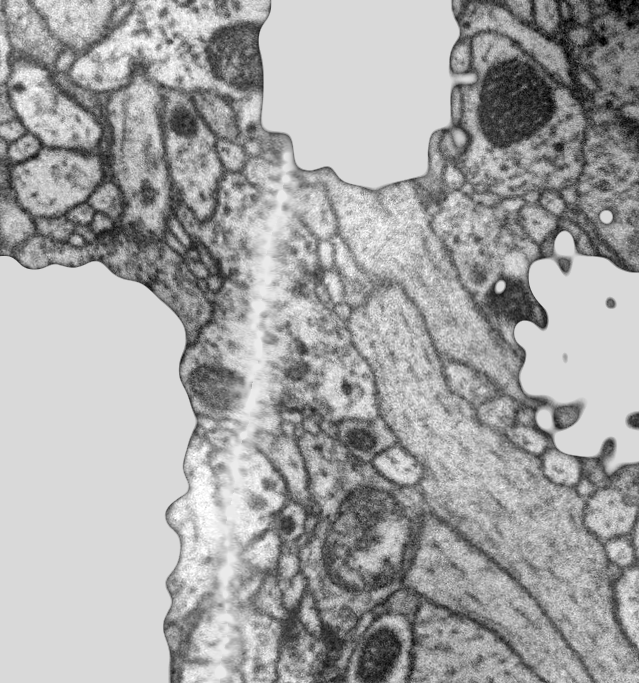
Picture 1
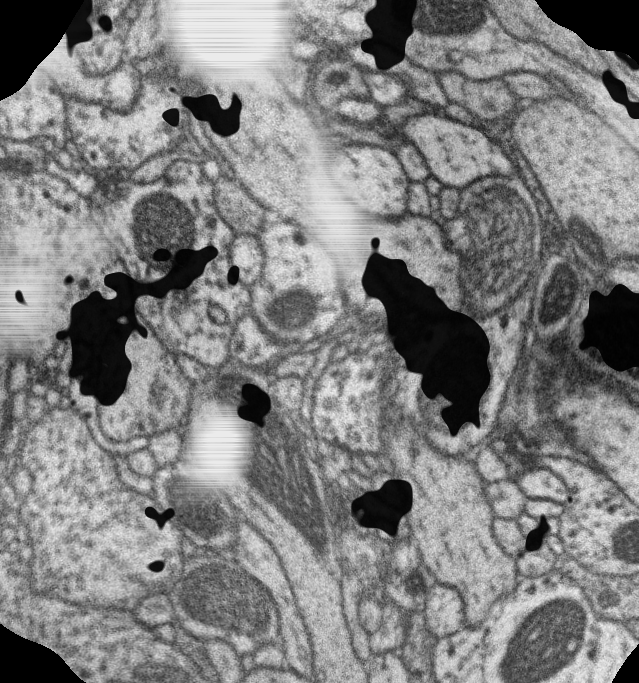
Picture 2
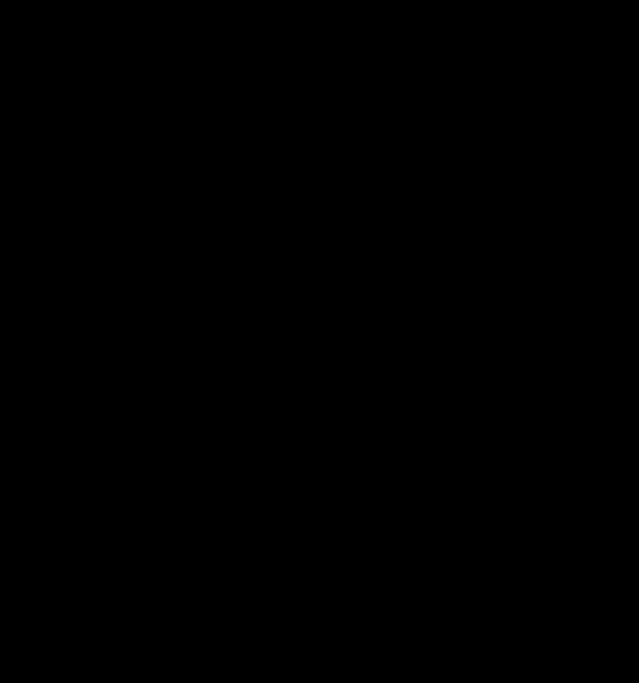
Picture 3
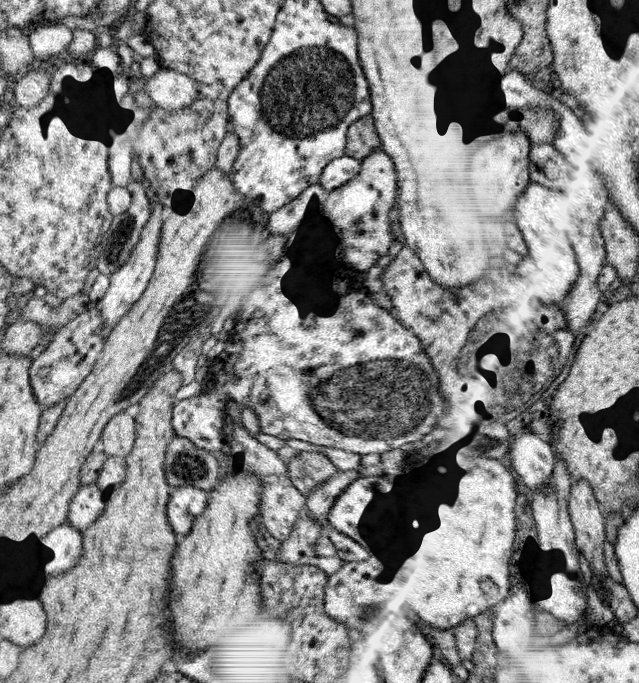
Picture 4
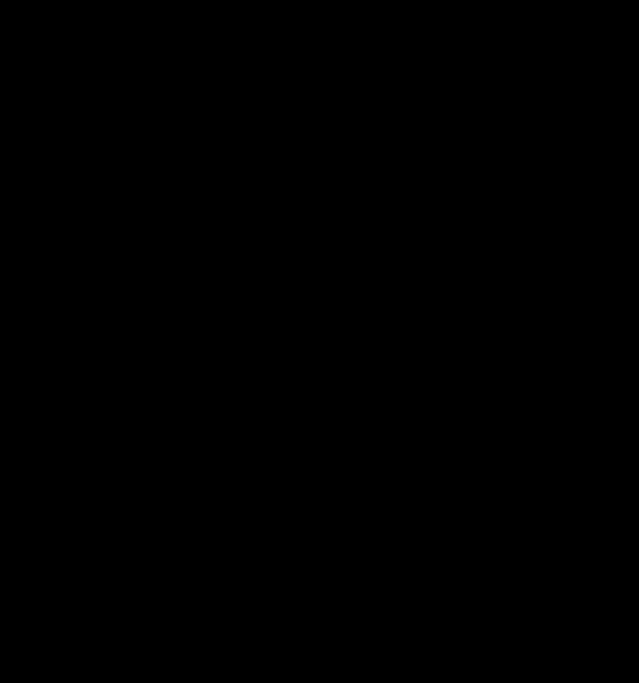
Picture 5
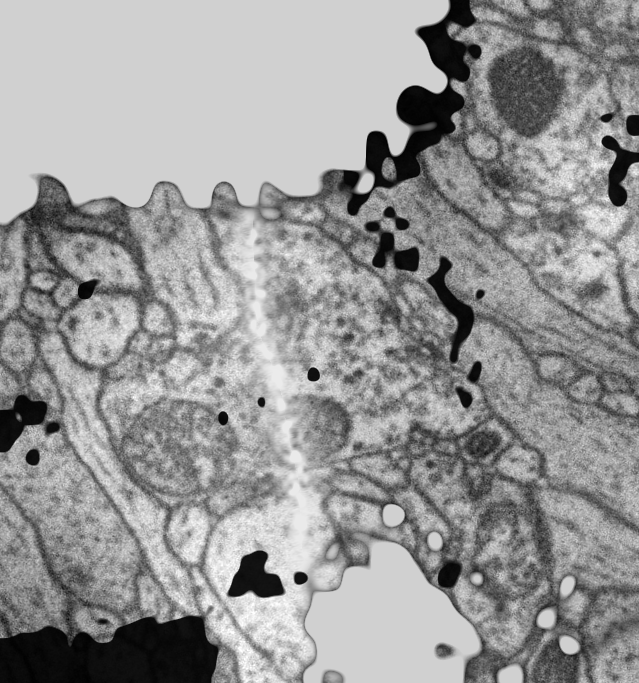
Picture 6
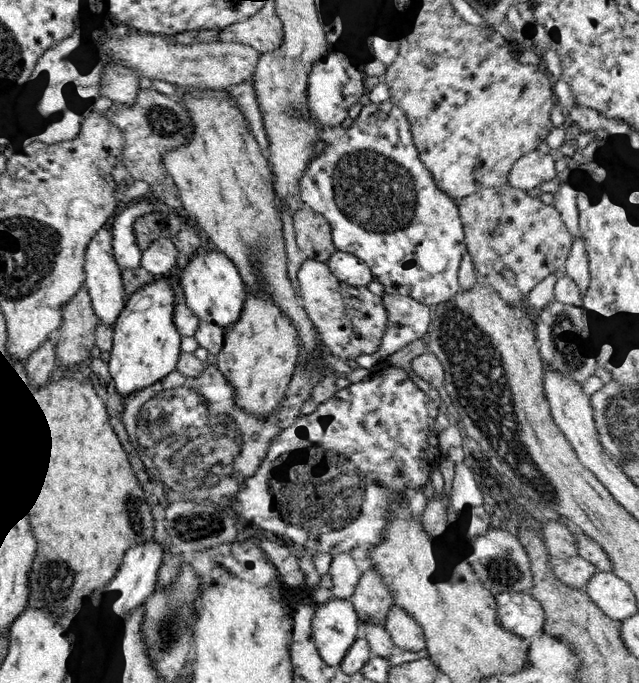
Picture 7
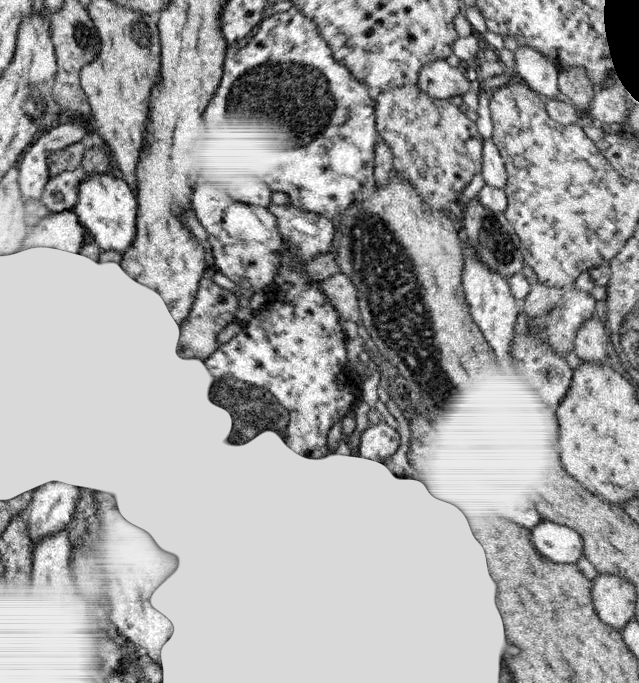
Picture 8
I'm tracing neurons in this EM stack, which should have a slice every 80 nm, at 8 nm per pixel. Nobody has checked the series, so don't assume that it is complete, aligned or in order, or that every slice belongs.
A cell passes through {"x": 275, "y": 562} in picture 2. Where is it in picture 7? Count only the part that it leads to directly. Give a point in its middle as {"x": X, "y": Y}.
{"x": 572, "y": 412}

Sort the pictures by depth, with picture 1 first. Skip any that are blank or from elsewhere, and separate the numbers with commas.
1, 6, 4, 8, 7, 2

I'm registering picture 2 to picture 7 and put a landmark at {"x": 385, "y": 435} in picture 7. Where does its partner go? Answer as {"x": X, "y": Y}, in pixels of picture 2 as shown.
{"x": 374, "y": 404}

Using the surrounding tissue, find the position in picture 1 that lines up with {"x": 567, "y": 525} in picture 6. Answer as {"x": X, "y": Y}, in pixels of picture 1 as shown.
{"x": 424, "y": 538}

